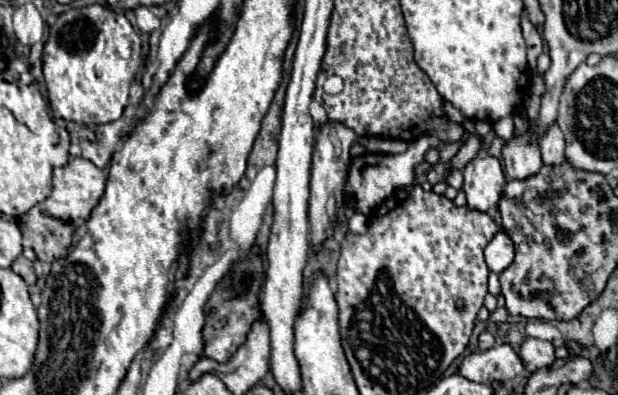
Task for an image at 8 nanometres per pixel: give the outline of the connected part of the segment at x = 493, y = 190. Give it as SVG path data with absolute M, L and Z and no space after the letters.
M484 155L472 159L464 169L464 193L470 209L488 211L498 205L506 177L496 157Z

